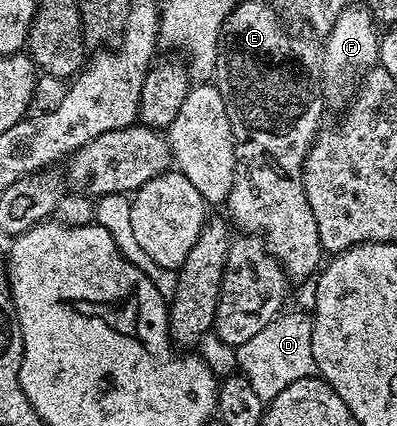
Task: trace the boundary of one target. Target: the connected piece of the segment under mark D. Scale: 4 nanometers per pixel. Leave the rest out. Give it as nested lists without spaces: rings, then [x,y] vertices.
[[[300,310],[287,313],[282,313],[235,350],[238,364],[236,367],[264,402],[276,398],[294,381],[314,377],[317,372],[312,346],[314,317]]]

